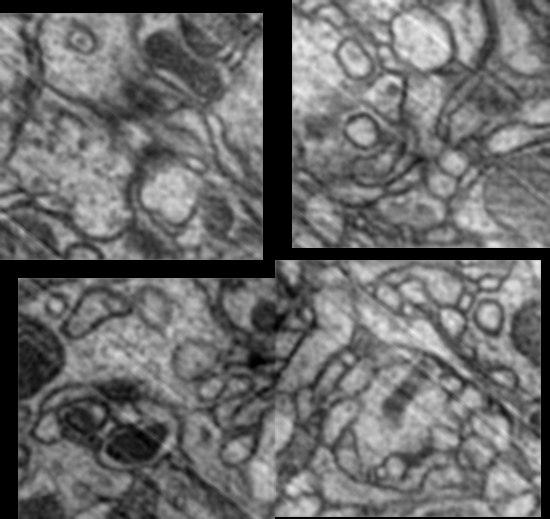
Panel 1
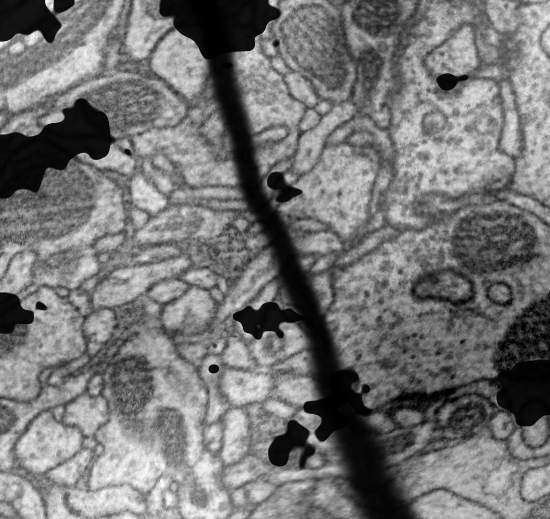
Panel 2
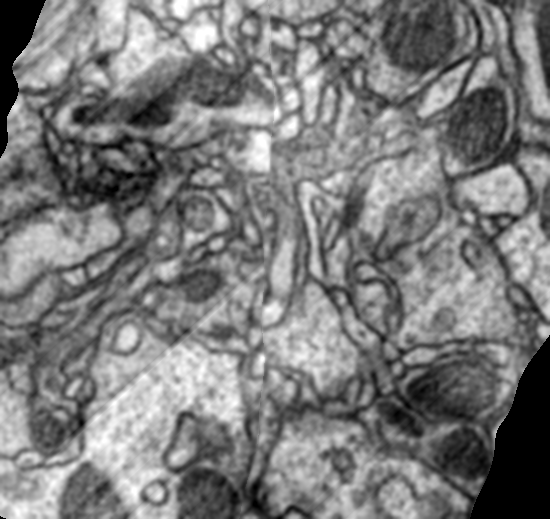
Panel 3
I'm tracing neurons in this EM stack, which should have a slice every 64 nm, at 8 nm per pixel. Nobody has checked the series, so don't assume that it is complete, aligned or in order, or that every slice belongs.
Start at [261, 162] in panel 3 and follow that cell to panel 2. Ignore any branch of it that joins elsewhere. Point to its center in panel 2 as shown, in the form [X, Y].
[189, 314]

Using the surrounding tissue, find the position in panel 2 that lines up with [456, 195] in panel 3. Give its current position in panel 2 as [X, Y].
[202, 99]

